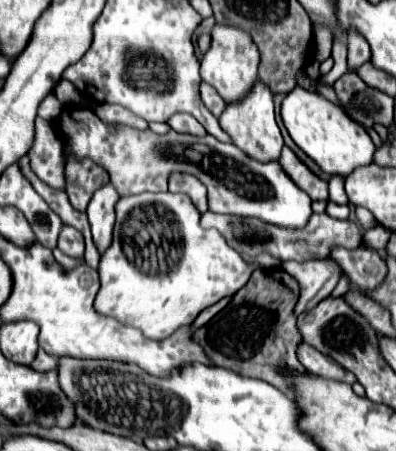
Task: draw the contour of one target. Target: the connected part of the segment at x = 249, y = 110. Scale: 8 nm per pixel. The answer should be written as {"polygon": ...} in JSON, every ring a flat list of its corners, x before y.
{"polygon":[[256,82,256,88,252,88,252,92,240,104,228,104,224,114,220,116,220,126,232,138,232,142,242,152,246,152,250,158,254,158,258,162,272,162,272,160,280,158,284,140,282,140,282,134,280,134,280,128,278,128,276,116,274,116,272,92,264,90,262,84]]}

